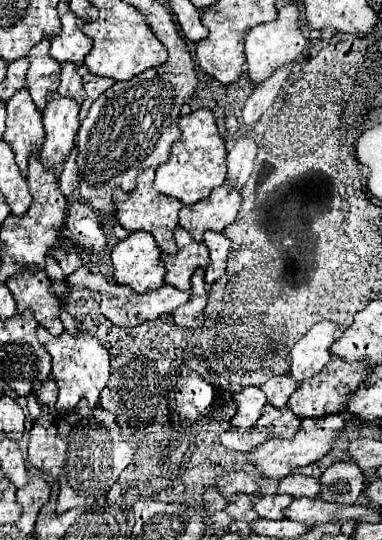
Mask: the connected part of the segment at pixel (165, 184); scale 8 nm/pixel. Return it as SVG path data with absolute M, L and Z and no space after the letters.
M195 110L183 116L179 120L179 128L183 132L181 140L173 146L171 158L157 168L155 190L173 196L189 206L199 200L205 200L213 188L225 182L227 150L225 150L225 140L219 136L215 118L209 110Z

